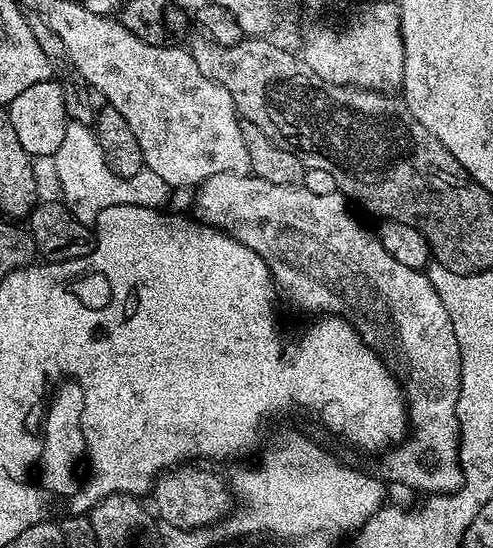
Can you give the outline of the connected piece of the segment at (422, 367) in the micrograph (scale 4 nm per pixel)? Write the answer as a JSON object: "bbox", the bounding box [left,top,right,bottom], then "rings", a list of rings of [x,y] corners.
{"bbox":[195,174,463,495],"rings":[[[216,174],[196,187],[195,194],[200,221],[229,234],[261,257],[280,297],[282,294],[291,305],[301,310],[310,310],[313,316],[344,318],[381,358],[386,371],[394,379],[402,378],[409,385],[409,422],[413,425],[413,435],[394,450],[386,449],[380,455],[380,477],[386,483],[407,484],[414,492],[425,490],[426,495],[450,494],[458,490],[463,481],[457,421],[457,401],[461,395],[461,345],[451,324],[451,316],[447,316],[447,308],[443,308],[443,300],[439,300],[439,292],[435,292],[428,273],[399,264],[399,260],[383,248],[376,233],[361,226],[360,220],[349,211],[350,203],[340,192],[315,196],[315,192],[306,190],[301,184],[284,186],[243,174]]]}

